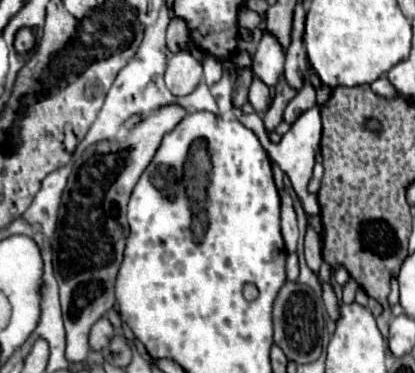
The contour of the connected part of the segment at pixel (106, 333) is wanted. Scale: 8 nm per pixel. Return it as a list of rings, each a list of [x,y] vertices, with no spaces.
[[[106,316],[100,318],[90,330],[90,348],[92,350],[102,350],[104,346],[108,346],[112,336],[114,336],[114,328],[112,328],[110,320]]]

